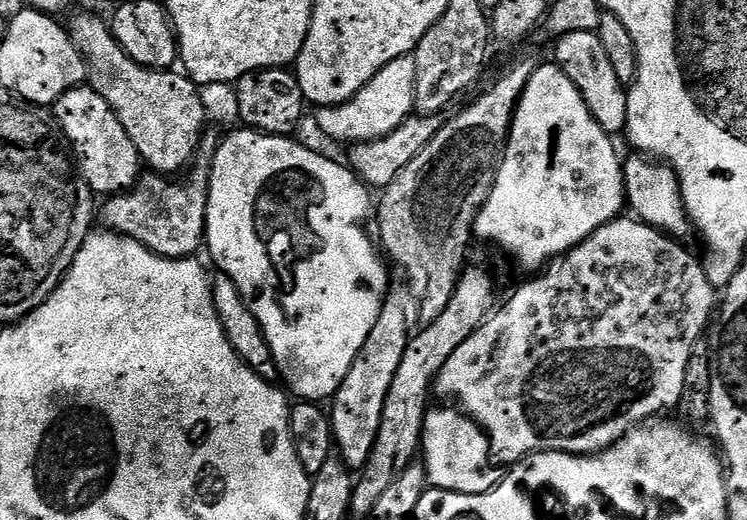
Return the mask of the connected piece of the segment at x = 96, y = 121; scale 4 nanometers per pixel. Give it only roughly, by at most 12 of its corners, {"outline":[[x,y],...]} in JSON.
{"outline":[[71,88],[54,115],[79,173],[108,198],[142,161],[102,94]]}

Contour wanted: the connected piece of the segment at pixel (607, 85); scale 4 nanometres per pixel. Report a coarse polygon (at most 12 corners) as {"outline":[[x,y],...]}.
{"outline":[[595,32],[559,37],[554,63],[594,122],[628,126],[626,86]]}

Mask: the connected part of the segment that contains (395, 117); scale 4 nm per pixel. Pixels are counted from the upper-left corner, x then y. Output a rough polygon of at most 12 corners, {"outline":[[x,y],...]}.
{"outline":[[415,55],[394,58],[354,98],[316,108],[345,146],[398,130],[416,107]]}

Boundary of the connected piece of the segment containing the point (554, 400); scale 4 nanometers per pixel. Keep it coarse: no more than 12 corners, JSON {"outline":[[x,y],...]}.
{"outline":[[611,220],[450,354],[491,459],[679,405],[703,263]]}

